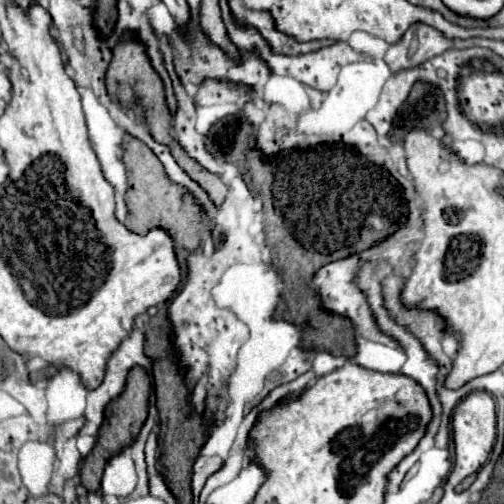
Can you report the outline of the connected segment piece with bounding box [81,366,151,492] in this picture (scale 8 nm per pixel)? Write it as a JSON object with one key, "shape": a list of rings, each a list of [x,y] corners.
{"shape":[[[133,366],[127,374],[127,382],[123,392],[113,398],[107,408],[105,408],[105,420],[99,428],[99,436],[97,436],[97,444],[95,448],[89,452],[89,456],[83,460],[83,468],[81,468],[81,482],[89,492],[99,490],[101,486],[101,476],[103,476],[103,468],[107,464],[107,460],[121,452],[125,446],[131,444],[131,440],[137,436],[139,428],[143,426],[143,422],[147,420],[147,404],[149,404],[149,394],[151,394],[151,378],[147,374],[147,370],[143,366]]]}

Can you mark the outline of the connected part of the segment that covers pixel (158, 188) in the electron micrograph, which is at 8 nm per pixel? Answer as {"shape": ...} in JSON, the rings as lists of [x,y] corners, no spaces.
{"shape":[[[125,136],[125,164],[129,170],[129,190],[127,190],[129,216],[125,220],[125,226],[131,232],[137,232],[141,236],[149,232],[149,228],[165,228],[165,232],[173,236],[177,260],[183,264],[187,254],[199,248],[201,234],[203,234],[203,228],[207,226],[207,220],[203,220],[203,214],[197,208],[193,196],[187,196],[185,188],[167,180],[163,164],[137,138]]]}

